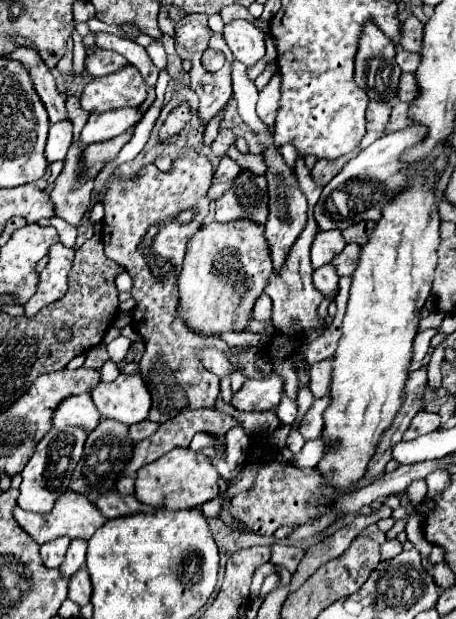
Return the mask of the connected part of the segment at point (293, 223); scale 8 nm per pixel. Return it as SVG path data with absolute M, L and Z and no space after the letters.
M268 151L264 153L264 159L268 163L268 185L270 185L270 215L268 215L268 223L266 223L266 231L264 237L268 241L270 247L270 257L274 263L274 271L280 271L286 263L286 257L292 249L292 245L296 243L296 239L300 237L300 233L304 231L306 225L306 197L304 193L298 189L298 181L294 171L284 163L282 155L278 151Z

